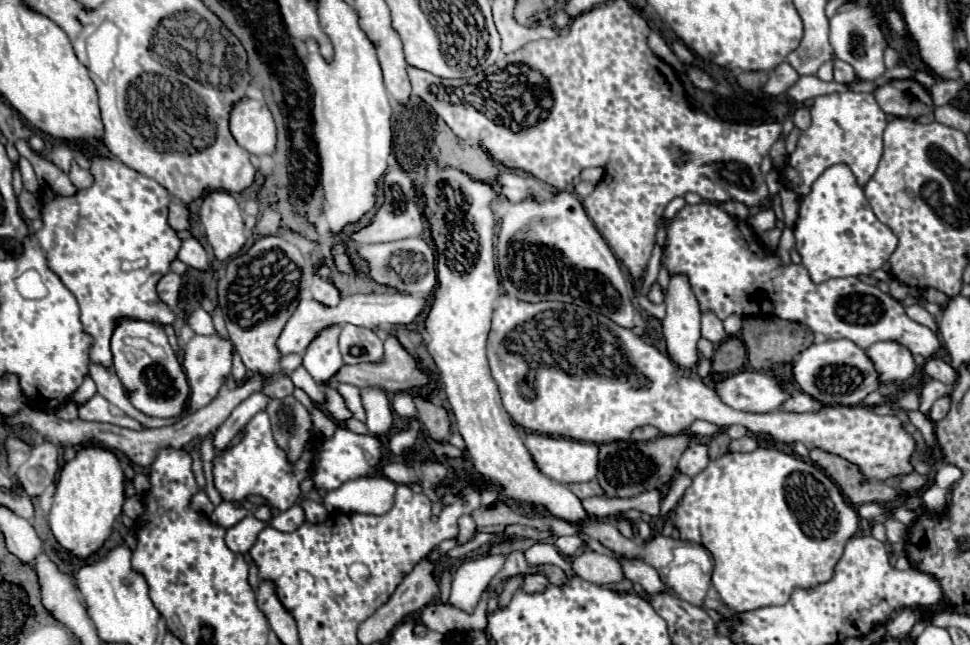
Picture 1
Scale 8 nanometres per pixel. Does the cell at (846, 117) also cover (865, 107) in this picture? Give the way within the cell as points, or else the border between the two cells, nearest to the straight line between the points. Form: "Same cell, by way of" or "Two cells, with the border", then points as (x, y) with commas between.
Same cell, by way of (857, 110)

